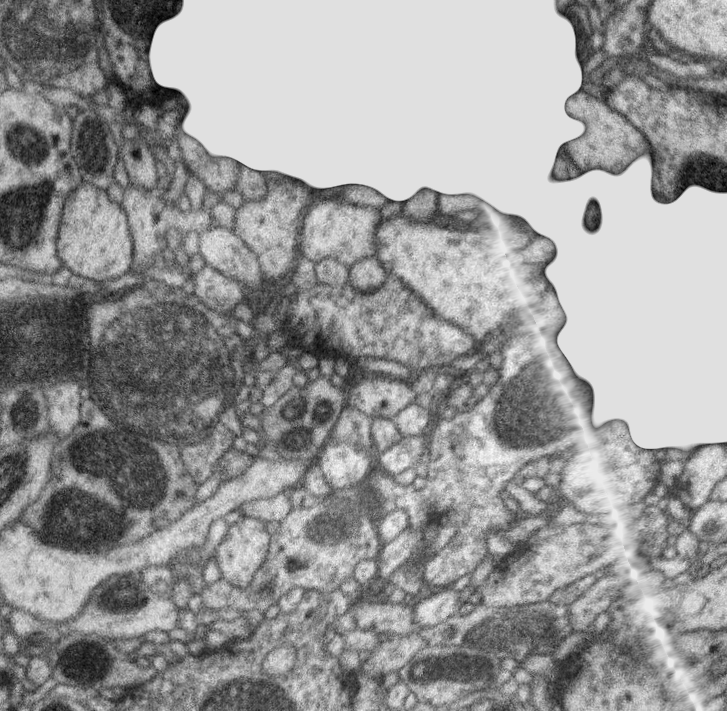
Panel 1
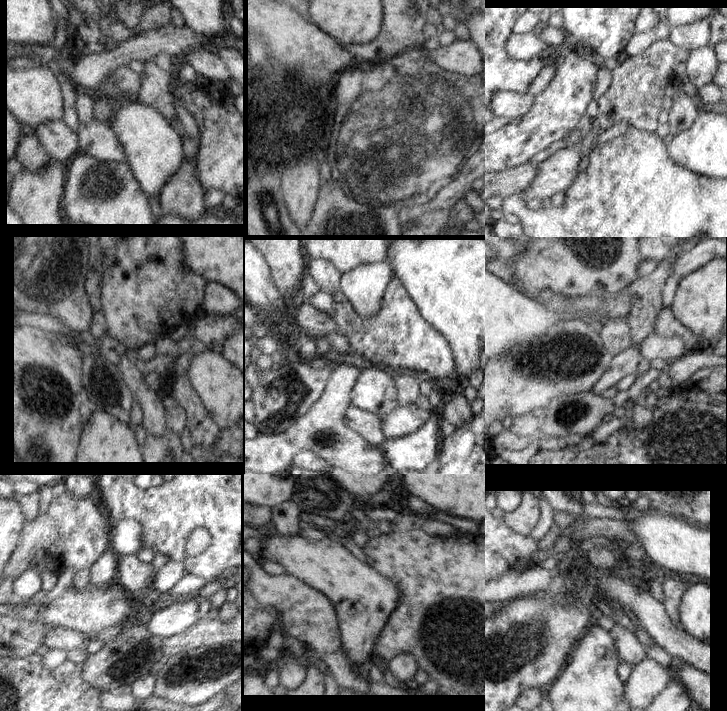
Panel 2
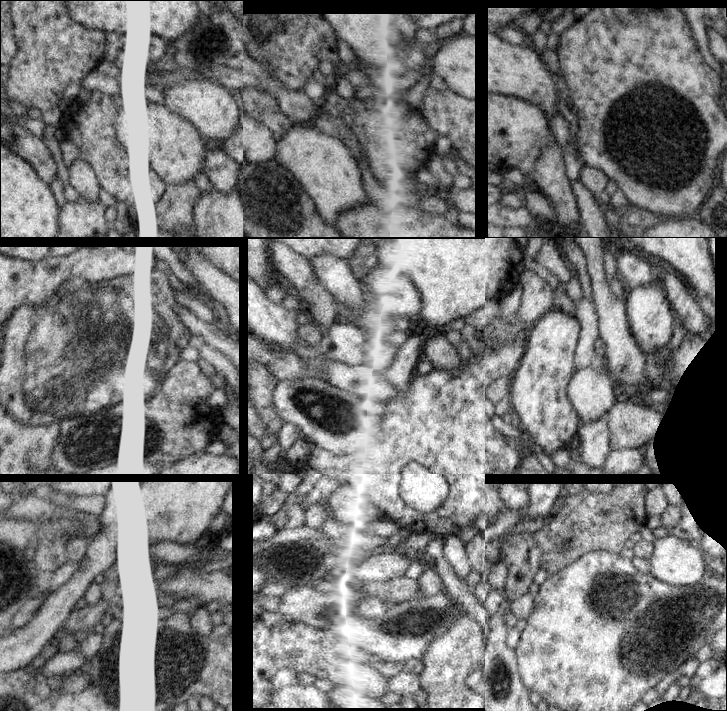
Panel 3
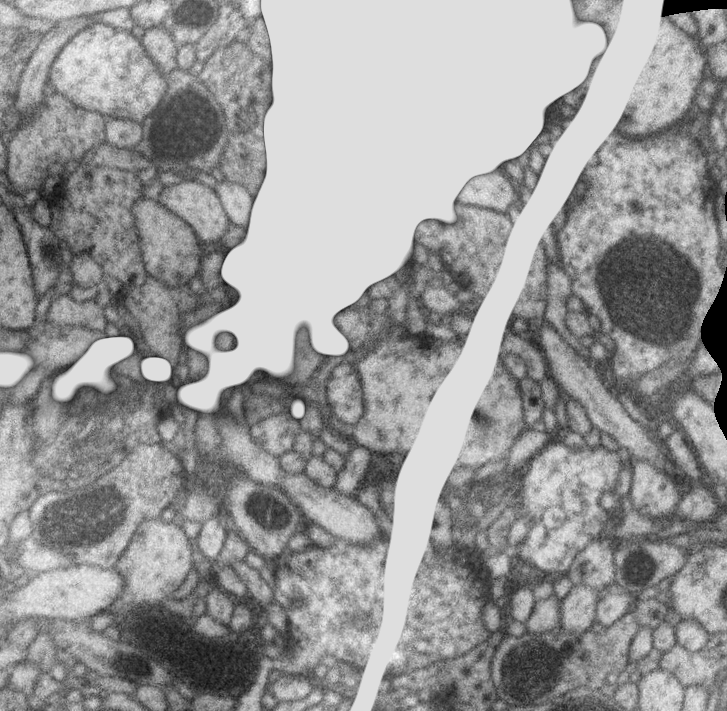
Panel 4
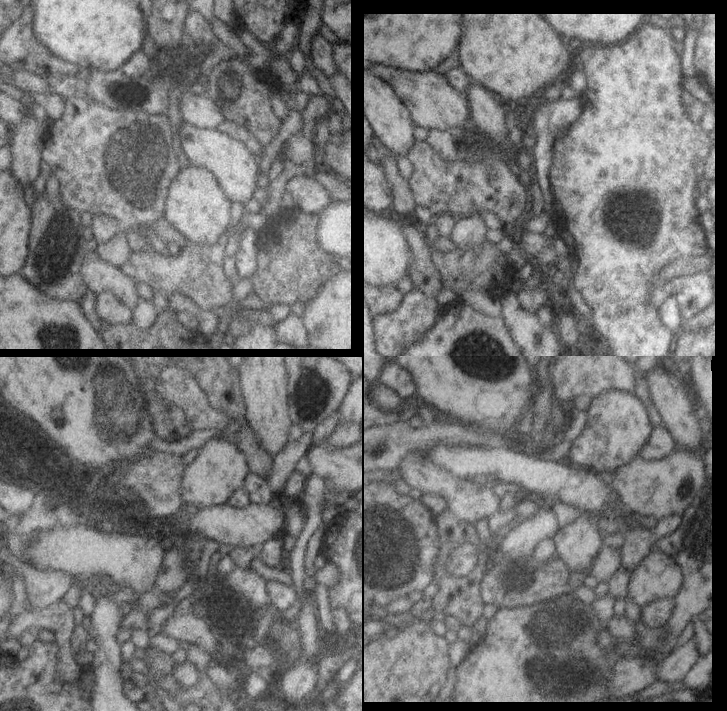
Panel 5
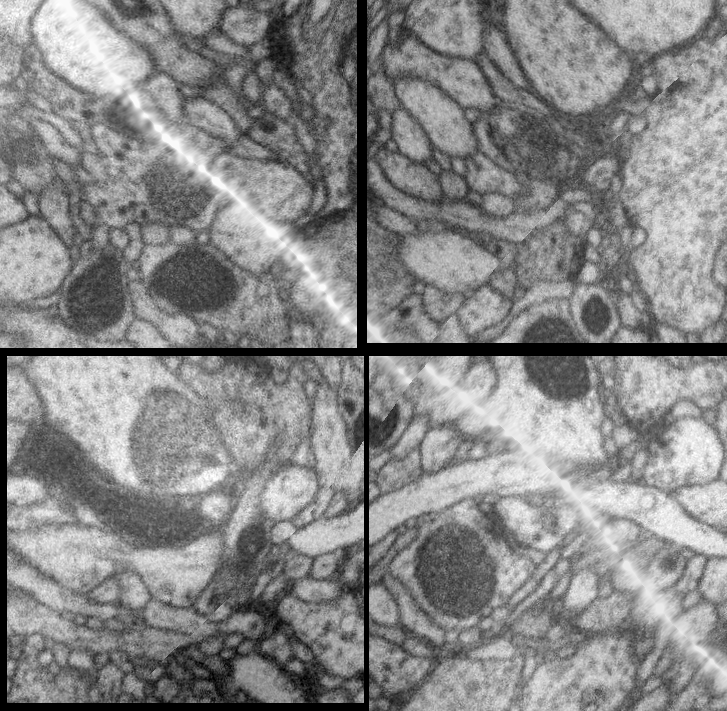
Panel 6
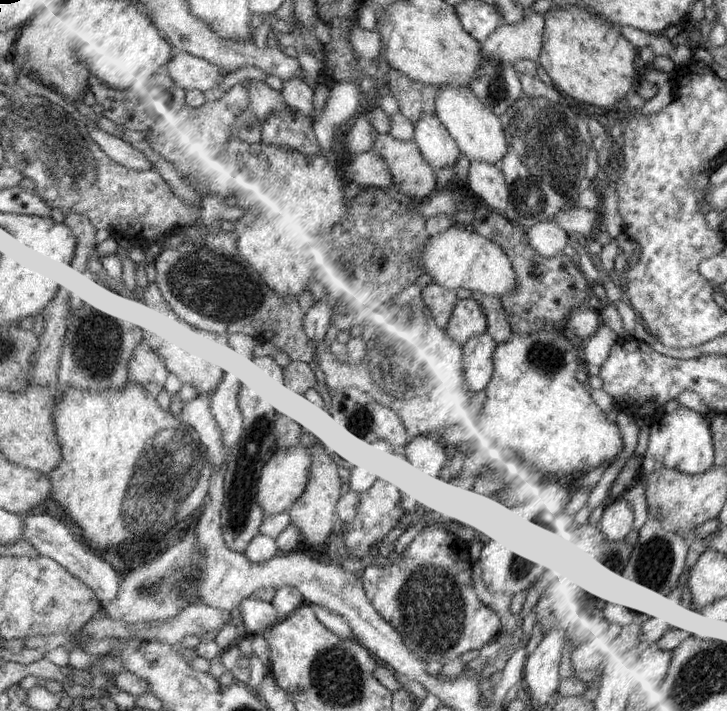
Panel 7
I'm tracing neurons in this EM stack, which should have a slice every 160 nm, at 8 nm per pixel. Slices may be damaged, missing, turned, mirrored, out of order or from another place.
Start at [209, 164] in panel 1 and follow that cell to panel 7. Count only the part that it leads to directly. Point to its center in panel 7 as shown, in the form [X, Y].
[269, 239]

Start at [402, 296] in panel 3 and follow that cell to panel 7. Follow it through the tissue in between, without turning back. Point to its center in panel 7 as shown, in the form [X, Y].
[469, 319]

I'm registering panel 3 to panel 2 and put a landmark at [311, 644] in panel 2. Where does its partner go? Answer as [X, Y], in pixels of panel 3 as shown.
[504, 161]

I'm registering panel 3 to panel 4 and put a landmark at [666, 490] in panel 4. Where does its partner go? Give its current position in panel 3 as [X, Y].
[655, 342]

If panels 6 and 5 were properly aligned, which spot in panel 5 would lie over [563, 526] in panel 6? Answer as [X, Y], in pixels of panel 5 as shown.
[484, 505]

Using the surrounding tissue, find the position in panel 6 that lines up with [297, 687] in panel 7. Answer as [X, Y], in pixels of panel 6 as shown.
[317, 656]

